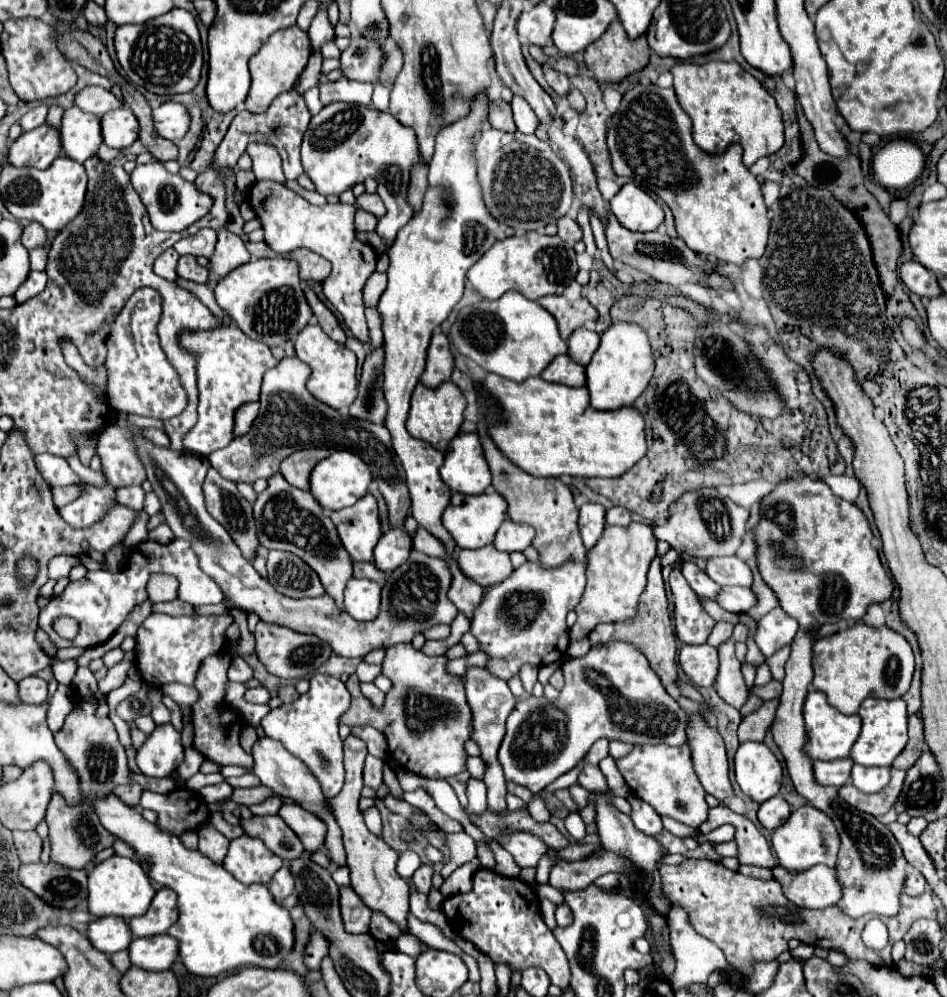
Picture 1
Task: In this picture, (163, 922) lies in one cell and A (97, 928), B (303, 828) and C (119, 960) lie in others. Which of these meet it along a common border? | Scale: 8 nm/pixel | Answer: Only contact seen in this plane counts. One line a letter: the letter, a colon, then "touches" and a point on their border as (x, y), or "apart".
A: touches (130, 928)
B: apart
C: apart

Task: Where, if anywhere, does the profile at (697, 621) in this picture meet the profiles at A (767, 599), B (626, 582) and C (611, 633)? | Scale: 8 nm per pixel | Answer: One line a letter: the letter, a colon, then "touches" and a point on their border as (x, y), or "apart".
A: apart
B: apart
C: touches (674, 629)

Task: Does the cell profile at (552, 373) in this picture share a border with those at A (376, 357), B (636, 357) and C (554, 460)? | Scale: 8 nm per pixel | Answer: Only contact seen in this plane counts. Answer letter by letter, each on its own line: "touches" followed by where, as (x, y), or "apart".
A: apart
B: touches (585, 375)
C: touches (560, 383)

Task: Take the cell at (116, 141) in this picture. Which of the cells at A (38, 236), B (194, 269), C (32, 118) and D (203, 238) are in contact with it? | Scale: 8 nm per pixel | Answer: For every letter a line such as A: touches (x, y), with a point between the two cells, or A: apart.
A: apart
B: apart
C: apart
D: apart

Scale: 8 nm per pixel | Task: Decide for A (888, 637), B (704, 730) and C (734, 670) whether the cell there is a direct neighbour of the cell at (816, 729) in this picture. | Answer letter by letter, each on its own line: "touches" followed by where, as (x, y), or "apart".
A: touches (830, 703)
B: apart
C: apart

